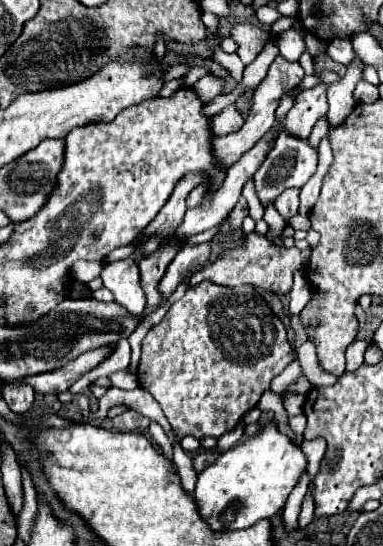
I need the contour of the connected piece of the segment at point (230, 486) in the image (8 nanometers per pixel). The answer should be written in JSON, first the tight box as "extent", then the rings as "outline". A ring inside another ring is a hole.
{"extent":[193,420,307,530],"outline":[[[269,420],[255,436],[223,452],[215,464],[207,466],[199,474],[193,496],[213,530],[241,530],[283,510],[305,470],[307,456],[279,430],[275,420]]]}

